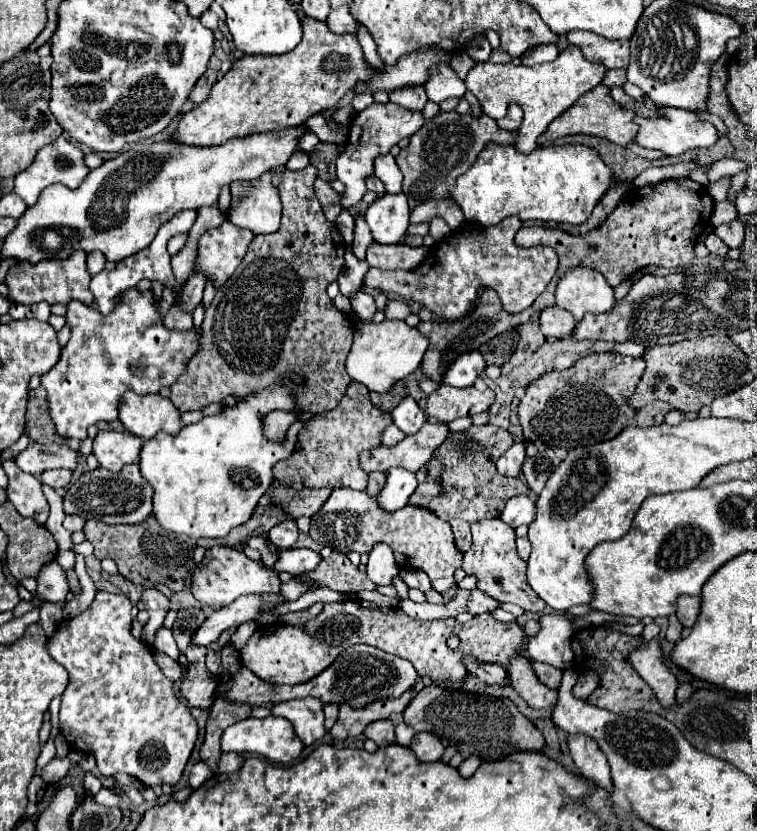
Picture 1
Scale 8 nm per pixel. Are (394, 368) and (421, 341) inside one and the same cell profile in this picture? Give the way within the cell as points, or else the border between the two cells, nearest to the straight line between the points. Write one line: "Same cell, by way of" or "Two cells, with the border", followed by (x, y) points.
Same cell, by way of (410, 358)

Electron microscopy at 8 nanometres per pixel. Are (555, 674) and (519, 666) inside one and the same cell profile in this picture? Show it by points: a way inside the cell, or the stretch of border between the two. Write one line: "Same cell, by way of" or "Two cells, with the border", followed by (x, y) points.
Two cells, with the border (532, 661), (532, 667), (535, 669), (535, 674), (539, 677), (539, 680), (543, 682), (543, 684), (546, 684), (549, 688), (558, 690)

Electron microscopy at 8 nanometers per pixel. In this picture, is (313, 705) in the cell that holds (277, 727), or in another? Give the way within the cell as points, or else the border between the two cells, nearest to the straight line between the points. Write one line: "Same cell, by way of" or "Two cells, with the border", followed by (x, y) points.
Two cells, with the border (272, 715), (289, 720), (293, 725), (295, 734), (303, 741), (304, 747)

